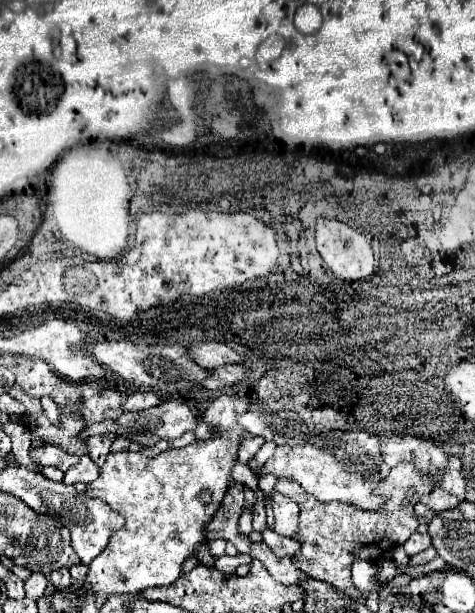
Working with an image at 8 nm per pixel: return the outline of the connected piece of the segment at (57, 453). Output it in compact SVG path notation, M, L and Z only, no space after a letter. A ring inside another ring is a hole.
M44 445L42 449L32 453L32 459L40 465L54 465L60 471L68 471L72 465L76 465L80 461L78 455L70 455L56 445Z

